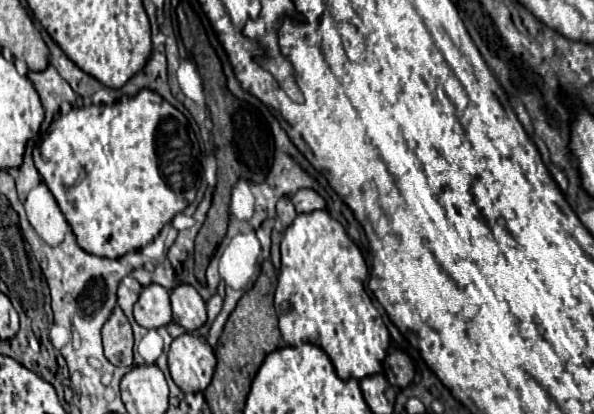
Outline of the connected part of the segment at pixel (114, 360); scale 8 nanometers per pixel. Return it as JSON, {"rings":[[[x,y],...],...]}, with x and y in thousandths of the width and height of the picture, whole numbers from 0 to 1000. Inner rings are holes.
{"rings":[[[192,742],[178,785],[172,790],[175,857],[189,882],[222,886],[222,790],[202,742]]]}

